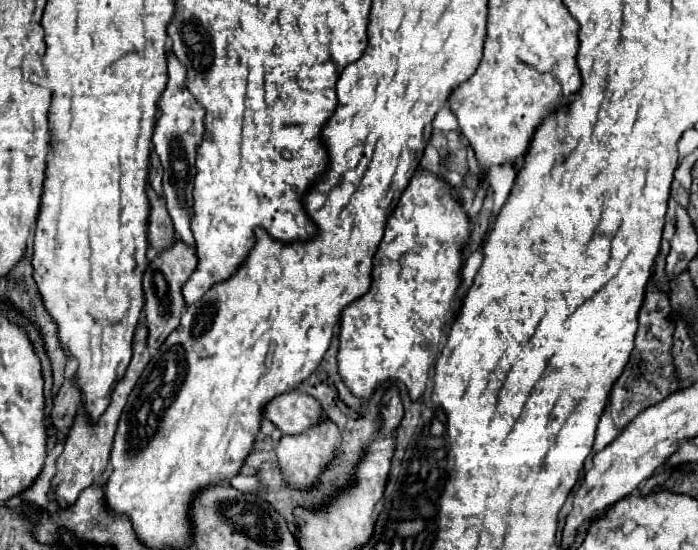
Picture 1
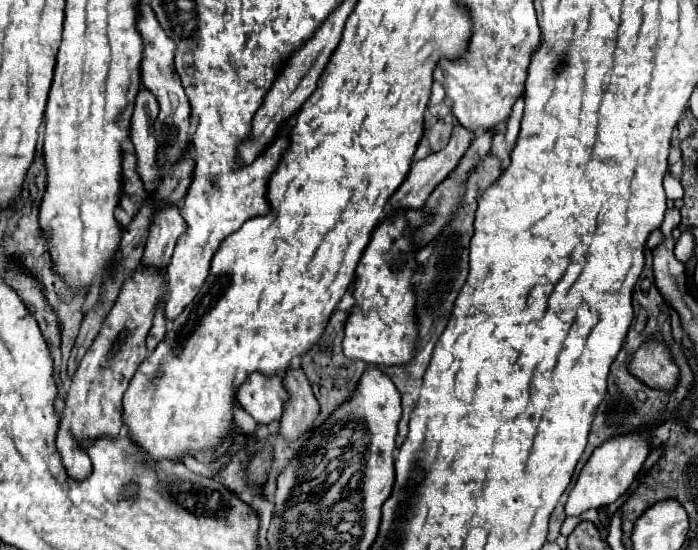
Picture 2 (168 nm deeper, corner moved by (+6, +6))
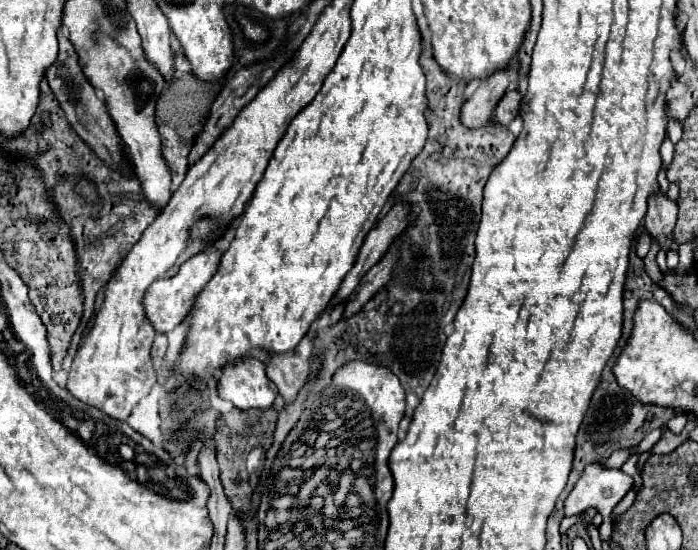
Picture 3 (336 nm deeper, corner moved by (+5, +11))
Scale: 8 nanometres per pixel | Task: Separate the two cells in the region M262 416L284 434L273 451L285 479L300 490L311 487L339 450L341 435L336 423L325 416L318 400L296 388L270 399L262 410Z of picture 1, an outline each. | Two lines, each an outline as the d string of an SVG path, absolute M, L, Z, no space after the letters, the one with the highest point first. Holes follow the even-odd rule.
M295 388L270 399L262 416L284 435L296 435L320 423L325 413L318 400Z
M325 416L320 423L296 435L284 435L274 448L281 471L290 484L300 490L311 487L317 476L321 475L331 463L341 444L340 430L336 423Z

